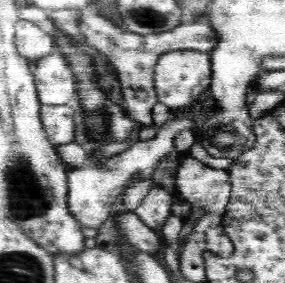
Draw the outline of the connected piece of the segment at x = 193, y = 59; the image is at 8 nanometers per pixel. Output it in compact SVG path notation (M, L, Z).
M176 50L161 56L156 66L157 101L169 109L197 101L197 98L211 87L212 52L206 50Z

